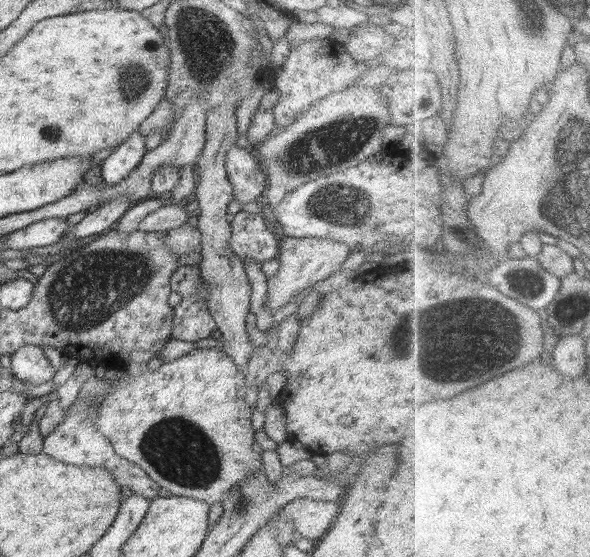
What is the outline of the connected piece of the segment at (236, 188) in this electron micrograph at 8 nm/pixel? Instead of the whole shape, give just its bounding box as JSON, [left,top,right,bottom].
[225,146,267,204]

